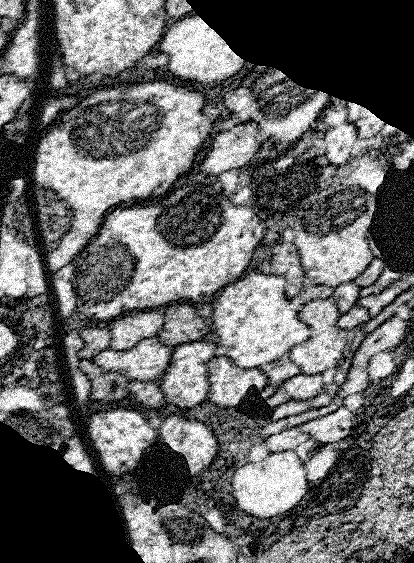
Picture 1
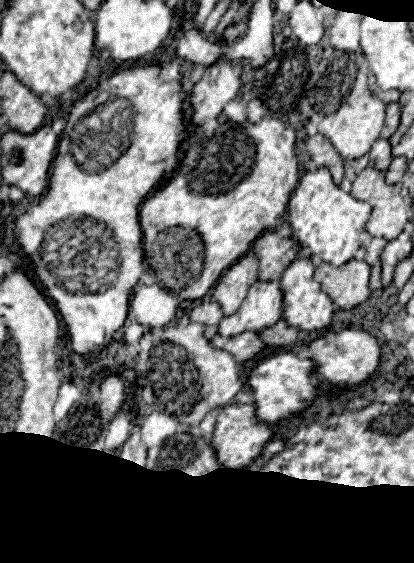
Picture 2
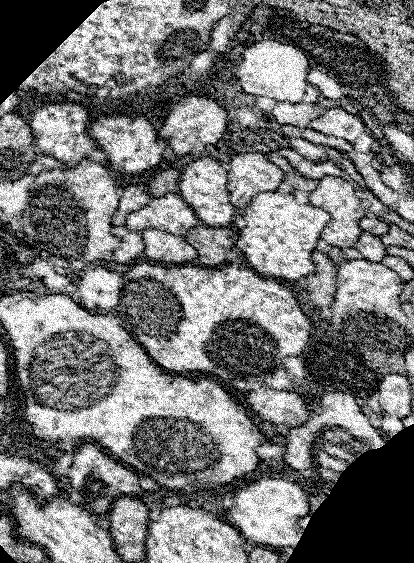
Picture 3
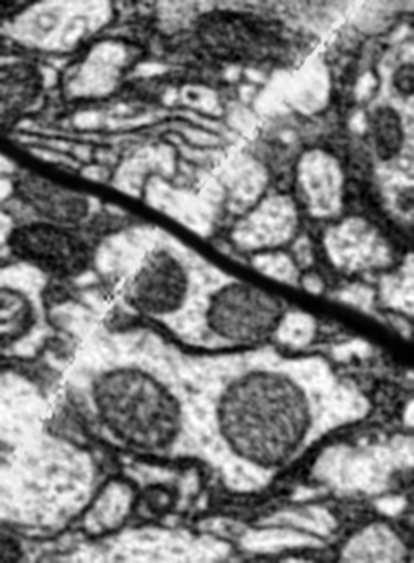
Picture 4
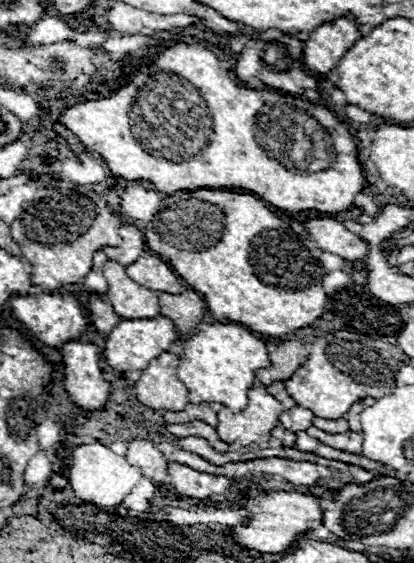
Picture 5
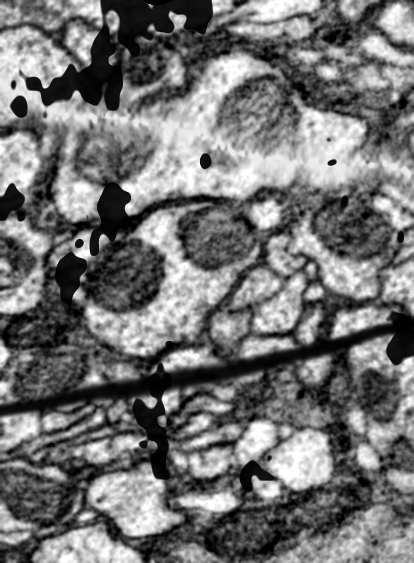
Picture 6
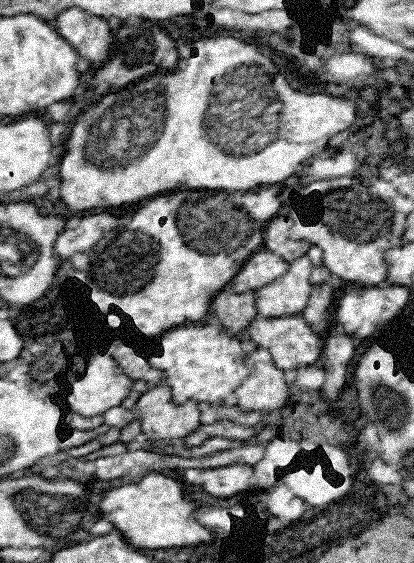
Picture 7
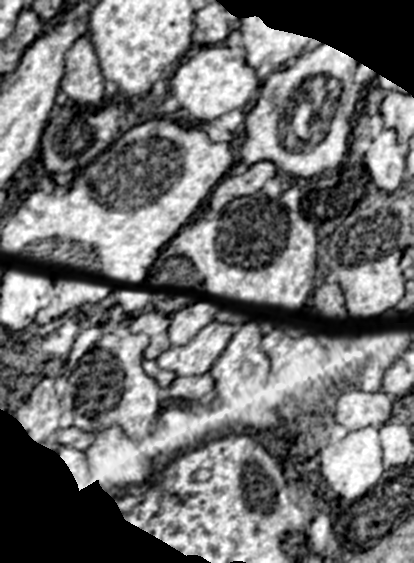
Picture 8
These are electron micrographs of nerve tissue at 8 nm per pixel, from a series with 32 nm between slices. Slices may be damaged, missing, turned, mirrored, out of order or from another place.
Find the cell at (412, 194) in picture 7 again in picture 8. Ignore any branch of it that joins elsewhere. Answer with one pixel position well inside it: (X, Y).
(39, 415)

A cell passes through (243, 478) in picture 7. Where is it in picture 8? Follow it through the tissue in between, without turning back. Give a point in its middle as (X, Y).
(409, 369)

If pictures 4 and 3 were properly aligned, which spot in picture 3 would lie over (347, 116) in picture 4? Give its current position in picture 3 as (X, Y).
(213, 63)

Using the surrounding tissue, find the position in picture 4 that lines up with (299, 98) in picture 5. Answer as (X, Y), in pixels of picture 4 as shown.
(135, 456)

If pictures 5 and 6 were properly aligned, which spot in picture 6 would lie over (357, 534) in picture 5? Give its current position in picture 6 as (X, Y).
(45, 519)

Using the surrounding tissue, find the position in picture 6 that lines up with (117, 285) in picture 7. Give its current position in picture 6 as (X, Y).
(114, 299)

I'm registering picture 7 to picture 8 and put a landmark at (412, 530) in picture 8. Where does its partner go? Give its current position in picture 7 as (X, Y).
(345, 555)

